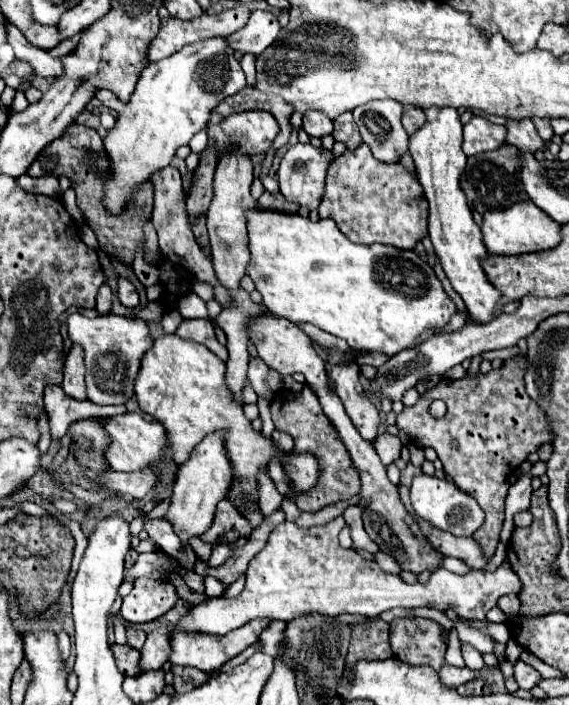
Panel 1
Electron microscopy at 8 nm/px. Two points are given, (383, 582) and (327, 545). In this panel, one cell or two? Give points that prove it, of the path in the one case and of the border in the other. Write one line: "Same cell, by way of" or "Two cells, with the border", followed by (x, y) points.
Same cell, by way of (356, 560)

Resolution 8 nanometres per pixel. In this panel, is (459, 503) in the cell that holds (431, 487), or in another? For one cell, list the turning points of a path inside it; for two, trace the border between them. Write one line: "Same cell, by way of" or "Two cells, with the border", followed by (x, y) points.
Same cell, by way of (449, 500)

